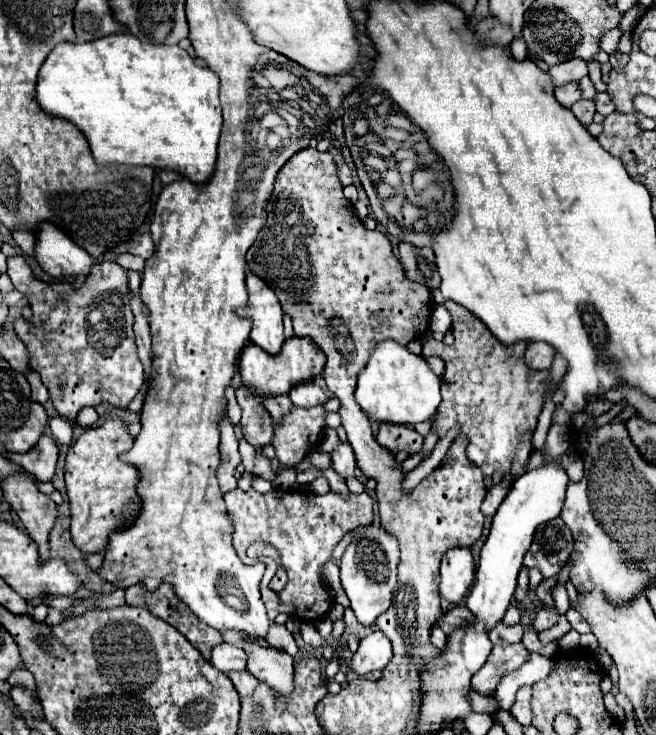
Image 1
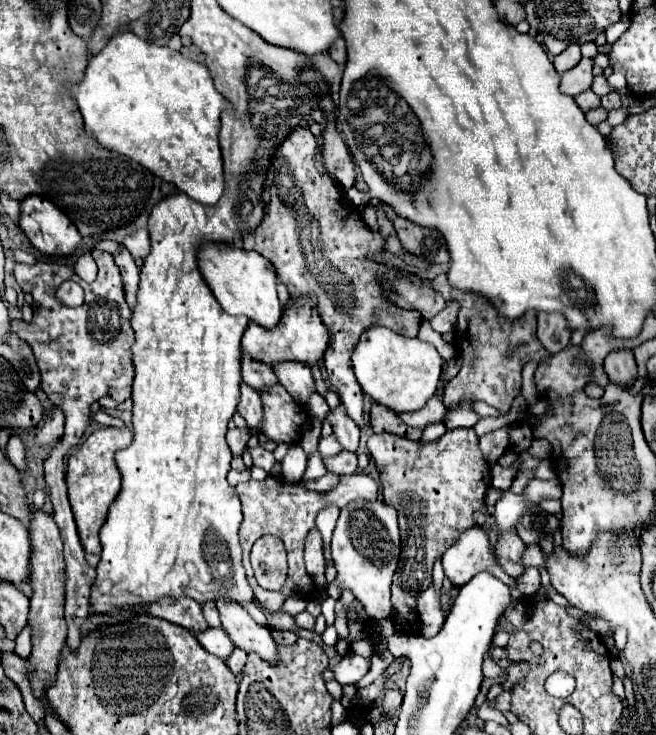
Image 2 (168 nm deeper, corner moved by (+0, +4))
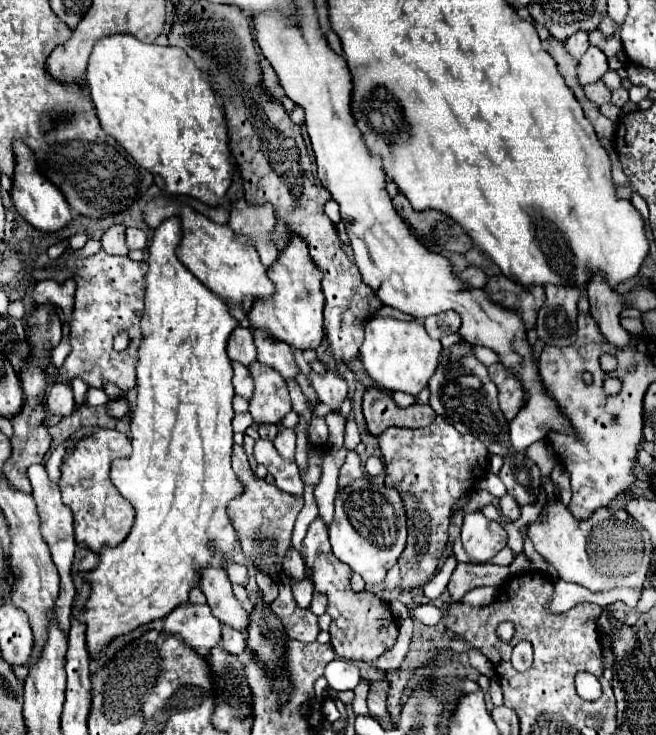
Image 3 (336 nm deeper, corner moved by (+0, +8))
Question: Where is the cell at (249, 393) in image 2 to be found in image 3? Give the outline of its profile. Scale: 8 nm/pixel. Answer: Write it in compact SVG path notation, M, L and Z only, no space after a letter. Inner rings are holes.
M233 362L233 370L235 370L233 372L233 388L235 388L235 394L241 396L241 398L245 398L249 402L251 396L253 396L253 390L255 390L253 380L251 380L251 372L249 372L247 366L237 364L237 362Z

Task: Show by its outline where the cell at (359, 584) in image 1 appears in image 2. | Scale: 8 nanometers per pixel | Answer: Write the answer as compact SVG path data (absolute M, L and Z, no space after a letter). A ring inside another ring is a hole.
M353 500L341 510L341 516L337 520L333 538L331 538L331 552L333 552L333 562L337 568L337 578L329 586L329 596L335 598L335 592L351 590L355 598L363 604L365 614L371 620L383 620L391 618L393 606L391 606L391 578L397 570L399 564L399 552L401 552L401 540L399 540L399 526L397 526L397 512L393 506L385 504L383 500Z

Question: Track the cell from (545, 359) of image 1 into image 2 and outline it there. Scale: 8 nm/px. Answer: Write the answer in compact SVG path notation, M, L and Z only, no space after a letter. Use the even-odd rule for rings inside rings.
M539 312L539 324L537 324L537 338L539 342L551 352L561 352L567 348L571 330L567 328L567 320L559 312Z

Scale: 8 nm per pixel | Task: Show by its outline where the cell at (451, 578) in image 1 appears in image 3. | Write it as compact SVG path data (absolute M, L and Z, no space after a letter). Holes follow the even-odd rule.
M475 512L463 518L461 542L471 560L491 560L507 546L507 532L499 522L493 522L481 512Z

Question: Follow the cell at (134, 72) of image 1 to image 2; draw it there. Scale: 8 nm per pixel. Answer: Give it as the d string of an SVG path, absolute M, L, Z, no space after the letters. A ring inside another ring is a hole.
M119 32L89 60L85 78L75 84L71 92L81 108L85 130L95 136L101 146L139 162L197 202L211 206L221 198L225 182L219 148L219 116L221 110L227 108L227 102L217 94L207 66L193 62L167 46L151 44L133 32Z

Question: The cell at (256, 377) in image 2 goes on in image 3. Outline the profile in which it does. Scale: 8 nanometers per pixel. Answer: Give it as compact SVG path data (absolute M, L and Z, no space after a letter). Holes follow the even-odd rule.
M235 328L227 344L227 354L233 362L245 364L245 366L251 366L253 362L257 362L253 332L249 328Z

